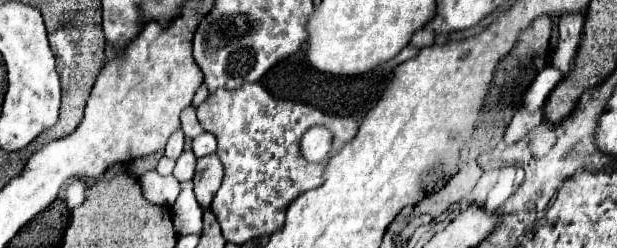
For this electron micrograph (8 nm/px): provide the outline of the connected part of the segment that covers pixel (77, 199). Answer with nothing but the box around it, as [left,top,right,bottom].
[63,180,87,208]

